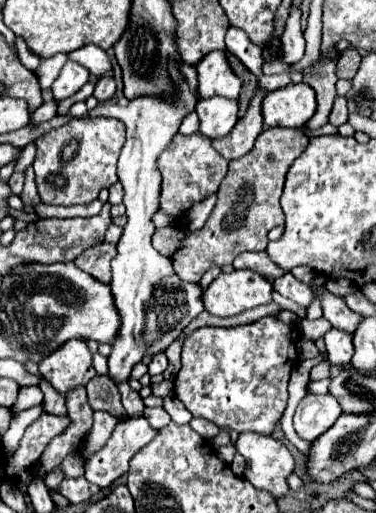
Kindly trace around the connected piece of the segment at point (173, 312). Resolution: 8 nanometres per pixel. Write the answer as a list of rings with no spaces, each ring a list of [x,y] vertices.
[[[174,59],[168,61],[168,73],[174,85],[174,93],[170,97],[134,97],[126,107],[112,103],[108,105],[108,111],[100,111],[100,105],[90,111],[90,117],[116,117],[126,125],[126,143],[120,151],[118,177],[124,187],[128,223],[118,241],[118,255],[112,259],[110,283],[114,305],[122,315],[122,327],[118,331],[116,341],[112,343],[112,353],[108,357],[108,375],[114,381],[128,379],[132,367],[140,363],[144,355],[156,355],[160,351],[166,351],[166,347],[180,335],[180,331],[204,311],[200,299],[200,283],[182,281],[174,273],[172,261],[158,253],[150,243],[154,233],[154,225],[150,219],[158,211],[160,195],[160,171],[156,167],[156,159],[178,133],[182,119],[192,113],[198,103],[188,81],[182,77],[180,65]]]

